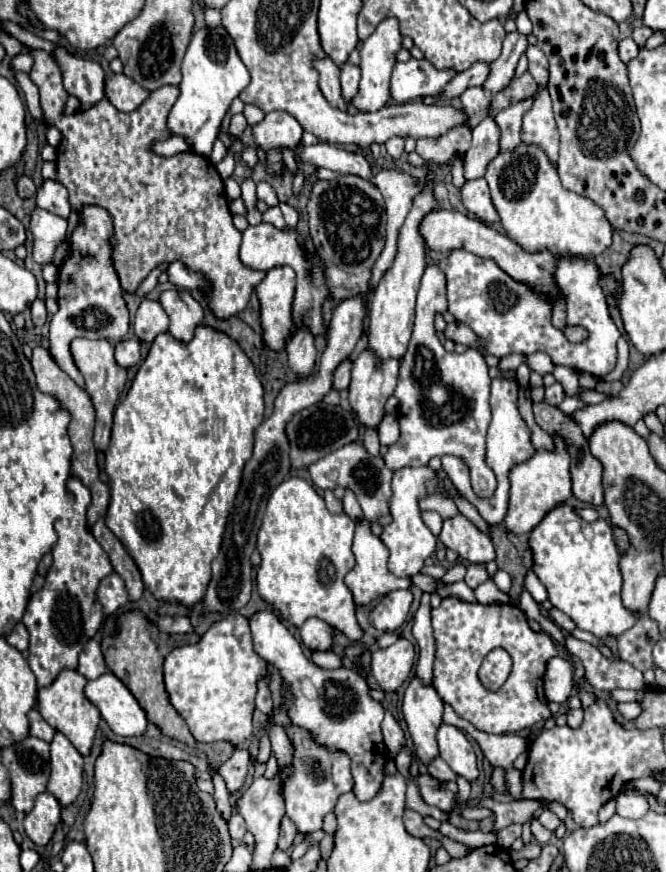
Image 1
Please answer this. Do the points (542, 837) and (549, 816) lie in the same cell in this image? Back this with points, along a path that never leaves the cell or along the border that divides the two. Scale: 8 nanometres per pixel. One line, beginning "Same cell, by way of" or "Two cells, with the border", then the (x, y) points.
Two cells, with the border (535, 817), (537, 818), (537, 821), (539, 821), (539, 823), (543, 825), (543, 827), (546, 827), (547, 829), (549, 829), (549, 831), (554, 832)

